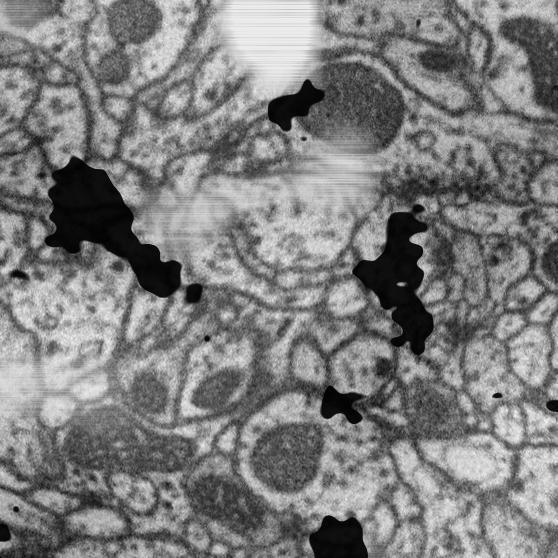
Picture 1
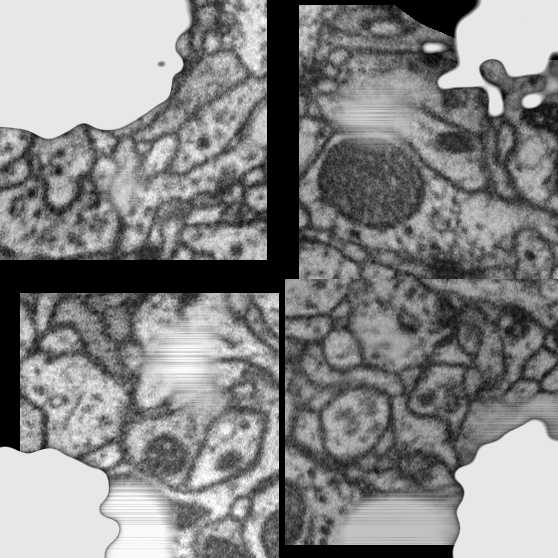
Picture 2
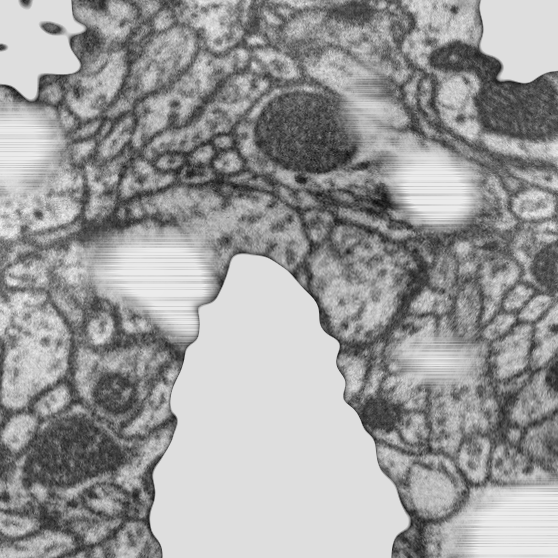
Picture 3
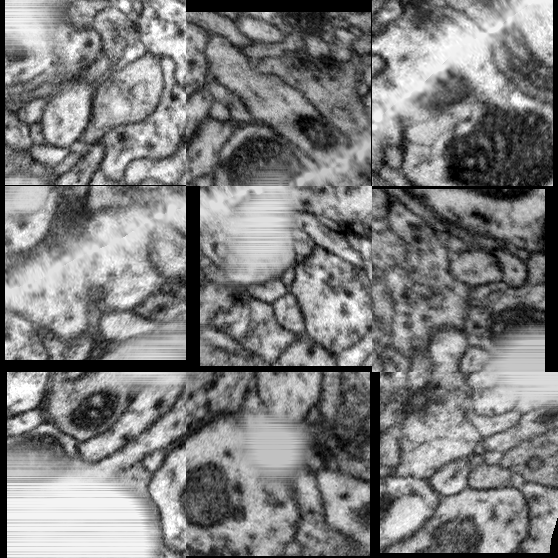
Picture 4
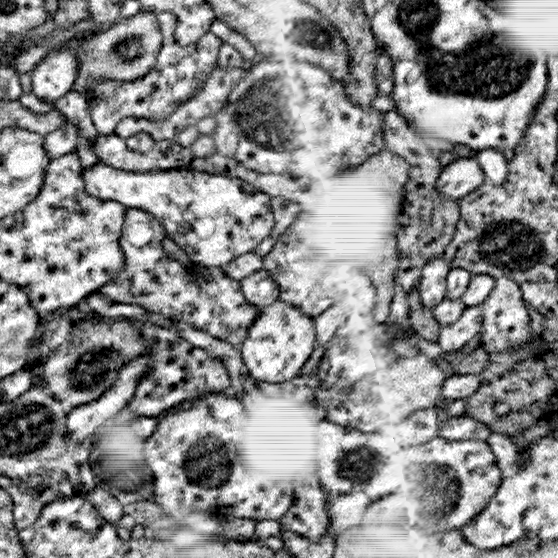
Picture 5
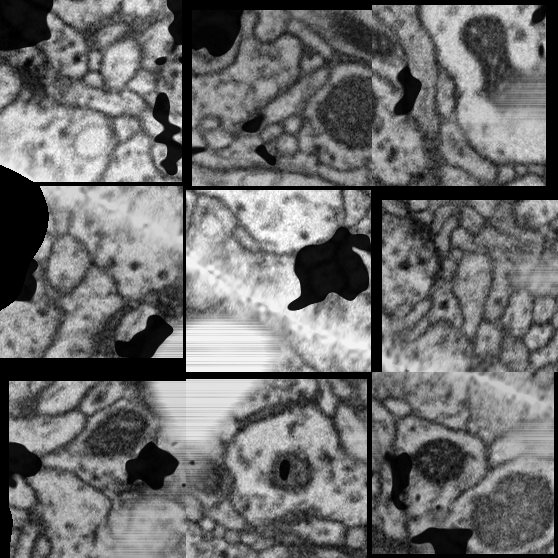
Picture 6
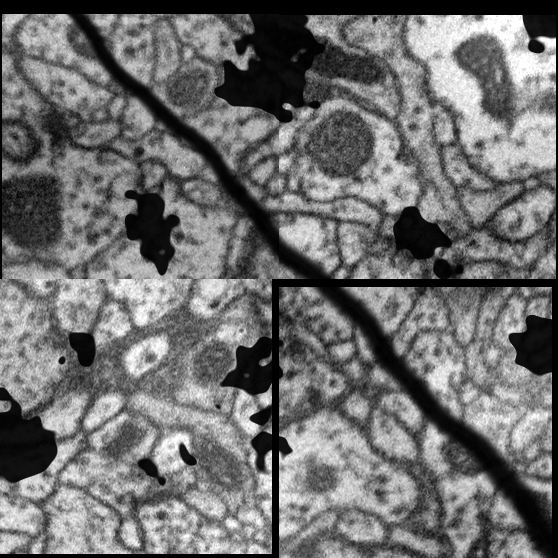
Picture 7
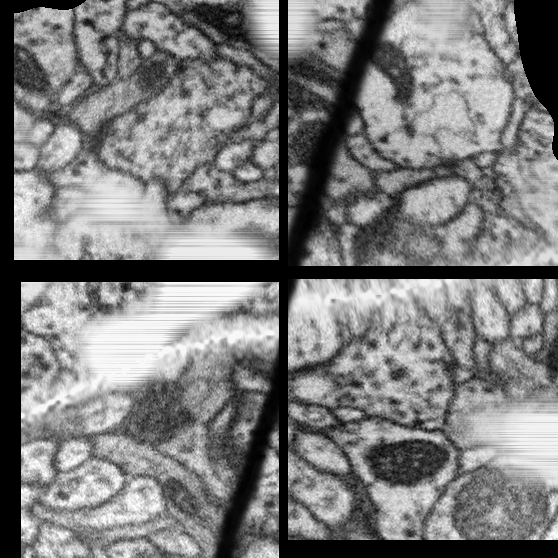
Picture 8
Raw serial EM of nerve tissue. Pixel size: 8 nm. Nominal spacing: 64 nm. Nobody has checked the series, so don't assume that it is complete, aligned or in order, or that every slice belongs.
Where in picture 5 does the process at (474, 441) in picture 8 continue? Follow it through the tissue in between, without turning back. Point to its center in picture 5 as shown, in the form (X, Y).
(407, 383)

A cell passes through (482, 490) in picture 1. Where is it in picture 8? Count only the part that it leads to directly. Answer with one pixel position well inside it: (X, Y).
(405, 463)

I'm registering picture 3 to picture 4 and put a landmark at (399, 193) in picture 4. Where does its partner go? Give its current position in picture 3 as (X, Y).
(452, 149)

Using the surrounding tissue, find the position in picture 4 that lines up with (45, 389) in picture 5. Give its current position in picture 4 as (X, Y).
(53, 426)

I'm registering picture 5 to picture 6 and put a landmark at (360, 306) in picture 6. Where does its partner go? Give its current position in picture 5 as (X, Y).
(292, 313)

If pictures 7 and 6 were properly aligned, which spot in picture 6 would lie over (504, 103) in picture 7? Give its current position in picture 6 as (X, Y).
(503, 89)

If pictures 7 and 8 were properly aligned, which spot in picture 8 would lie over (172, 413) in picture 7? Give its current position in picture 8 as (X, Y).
(143, 460)

